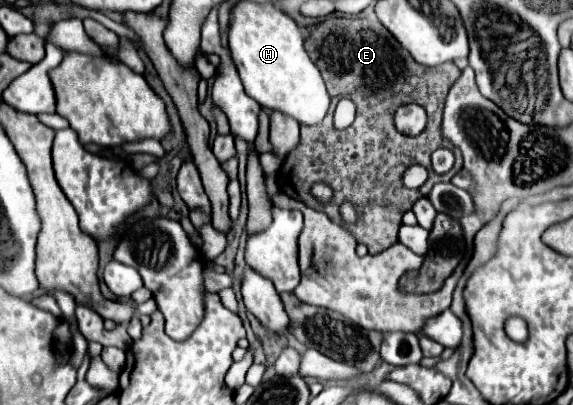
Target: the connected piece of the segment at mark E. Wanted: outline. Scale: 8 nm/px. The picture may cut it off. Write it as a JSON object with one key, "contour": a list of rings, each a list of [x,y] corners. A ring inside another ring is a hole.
{"contour":[[[330,16],[310,28],[304,48],[322,72],[332,100],[330,112],[334,112],[340,98],[350,98],[356,104],[356,120],[346,130],[334,130],[332,114],[328,114],[316,128],[308,128],[306,124],[300,126],[300,144],[286,158],[290,164],[290,182],[298,194],[298,200],[306,206],[320,206],[332,222],[340,220],[338,208],[344,198],[350,200],[358,214],[358,222],[350,226],[352,236],[356,236],[358,244],[368,248],[368,254],[378,254],[398,242],[402,214],[408,212],[418,198],[426,196],[436,182],[450,182],[452,176],[462,170],[460,150],[440,134],[444,100],[450,86],[460,76],[460,70],[452,62],[436,68],[414,62],[414,58],[378,20],[372,22]],[[408,102],[418,102],[428,114],[424,132],[414,138],[392,128],[394,110]],[[436,148],[448,148],[456,156],[452,170],[446,174],[436,174],[430,166],[430,154]],[[412,164],[422,164],[428,170],[428,180],[416,190],[402,186],[402,174]],[[316,182],[326,182],[330,186],[334,184],[330,204],[320,204],[310,194],[310,188]]]}

